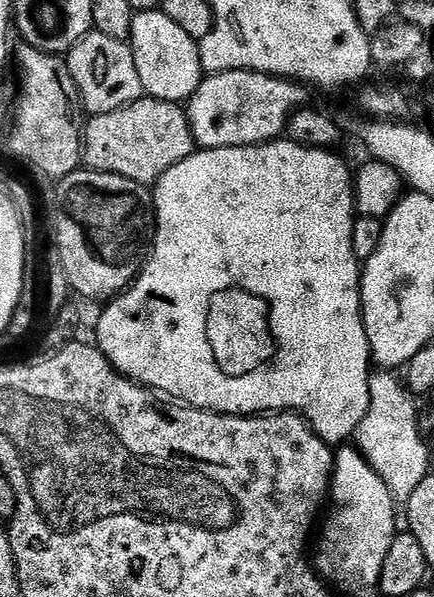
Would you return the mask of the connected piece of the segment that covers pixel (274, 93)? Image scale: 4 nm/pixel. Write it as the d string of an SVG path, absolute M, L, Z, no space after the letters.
M246 69L206 76L187 102L193 140L201 149L230 149L278 140L286 132L289 116L310 104L308 92L304 84Z

